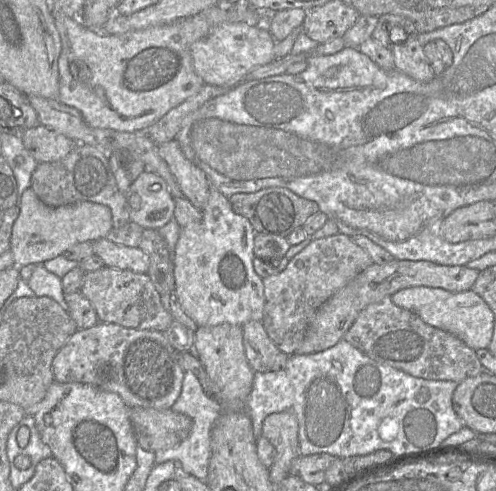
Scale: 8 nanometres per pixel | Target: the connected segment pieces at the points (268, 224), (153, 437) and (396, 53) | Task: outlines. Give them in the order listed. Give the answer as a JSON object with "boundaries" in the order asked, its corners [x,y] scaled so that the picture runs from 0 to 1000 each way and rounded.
{"boundaries":[[[[542,381],[510,393],[476,393],[462,401],[470,430],[498,444],[516,475],[579,483],[591,468],[609,462],[615,450],[643,432],[637,411],[605,401],[571,381]]],[[[260,831],[260,849],[280,910],[315,921],[353,910],[375,894],[387,855],[341,833]]],[[[829,75],[819,88],[792,90],[786,102],[794,118],[794,143],[847,167],[865,167],[877,157],[853,94],[839,75]]]]}

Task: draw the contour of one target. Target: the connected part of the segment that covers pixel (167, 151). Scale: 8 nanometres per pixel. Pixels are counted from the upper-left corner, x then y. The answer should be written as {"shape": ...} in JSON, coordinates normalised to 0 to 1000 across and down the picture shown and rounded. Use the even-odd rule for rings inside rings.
{"shape":[[[355,283],[321,295],[319,310],[337,332],[371,401],[407,428],[421,403],[423,371],[415,354],[373,320]]]}

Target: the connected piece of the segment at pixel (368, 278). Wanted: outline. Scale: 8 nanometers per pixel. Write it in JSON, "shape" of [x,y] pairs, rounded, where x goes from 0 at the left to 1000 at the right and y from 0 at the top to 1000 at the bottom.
{"shape":[[[792,530],[776,538],[752,536],[690,589],[669,601],[635,637],[597,721],[653,715],[692,690],[724,637],[742,621],[768,615],[796,595],[839,582],[889,587],[907,595],[950,591],[968,552],[940,540],[889,540],[859,530]]]}

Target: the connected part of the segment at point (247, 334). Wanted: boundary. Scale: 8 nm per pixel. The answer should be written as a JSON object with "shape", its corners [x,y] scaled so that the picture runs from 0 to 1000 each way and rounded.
{"shape":[[[500,654],[486,664],[496,731],[512,758],[546,756],[540,729],[565,713],[540,686],[524,654]]]}

